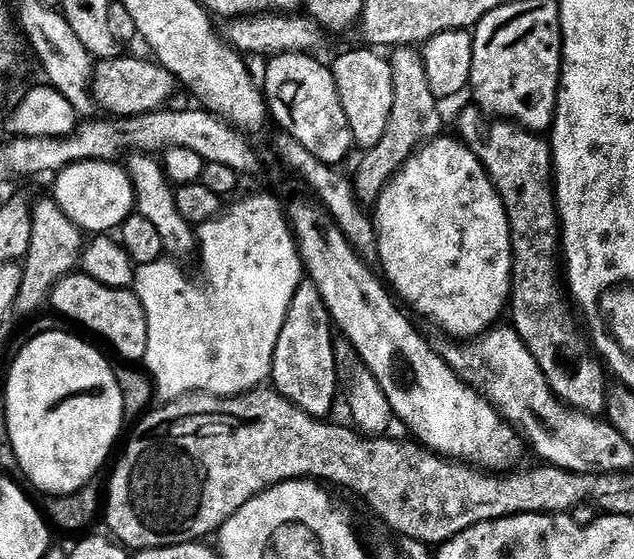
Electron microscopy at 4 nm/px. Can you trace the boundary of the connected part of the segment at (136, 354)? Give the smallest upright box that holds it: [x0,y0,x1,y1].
[50,273,148,361]

